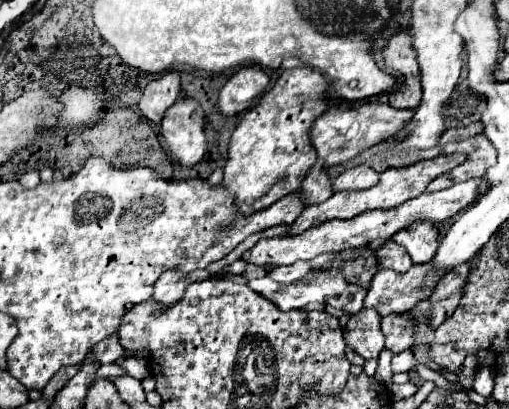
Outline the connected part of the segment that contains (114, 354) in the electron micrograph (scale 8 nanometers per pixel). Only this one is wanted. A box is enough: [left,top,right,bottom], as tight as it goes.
[92,332,127,365]

